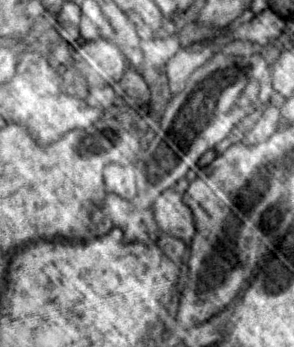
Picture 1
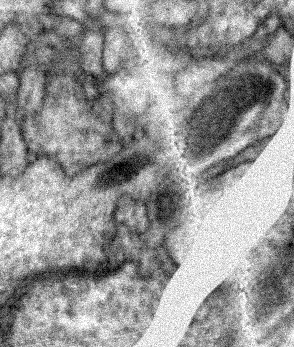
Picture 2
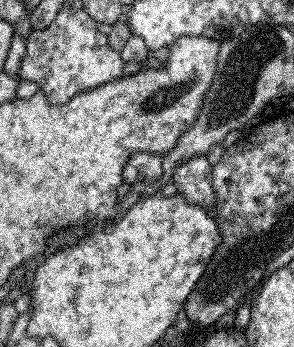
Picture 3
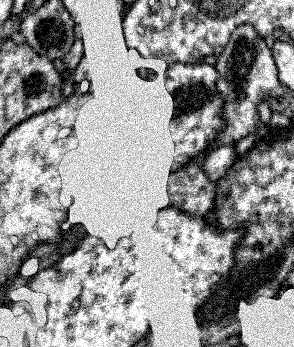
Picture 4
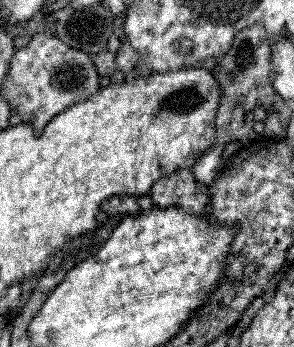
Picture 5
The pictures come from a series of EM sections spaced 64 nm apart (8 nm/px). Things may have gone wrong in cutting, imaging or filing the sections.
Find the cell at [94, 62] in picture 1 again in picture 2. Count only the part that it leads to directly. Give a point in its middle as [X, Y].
[131, 91]

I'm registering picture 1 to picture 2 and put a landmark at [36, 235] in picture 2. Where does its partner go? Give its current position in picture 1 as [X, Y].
[14, 202]

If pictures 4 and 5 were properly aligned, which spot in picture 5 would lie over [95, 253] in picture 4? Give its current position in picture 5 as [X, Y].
[123, 248]

